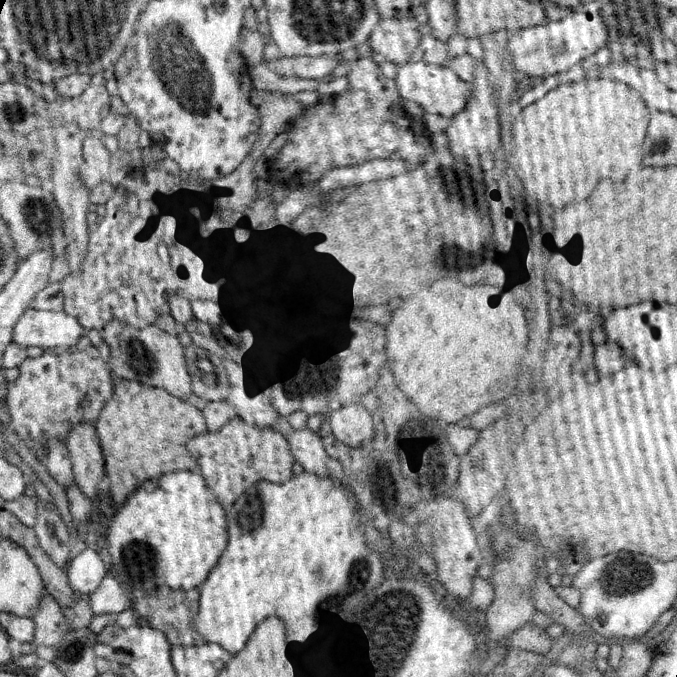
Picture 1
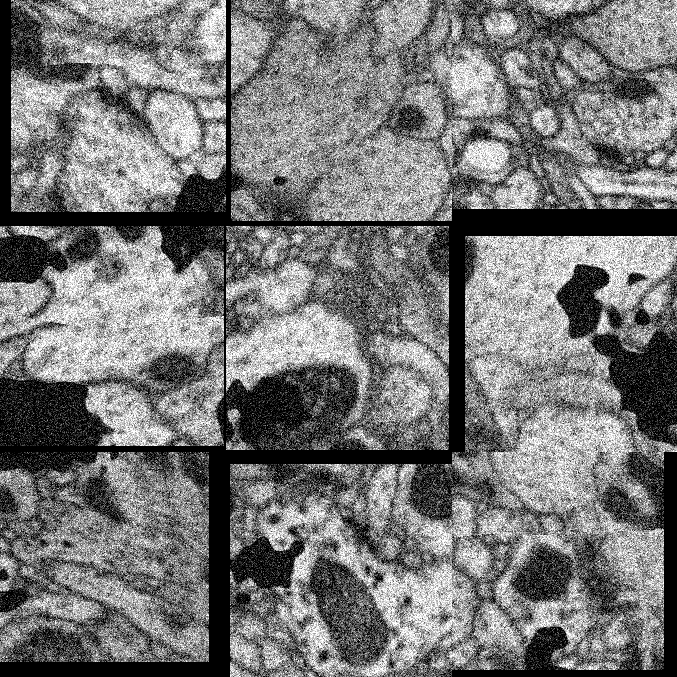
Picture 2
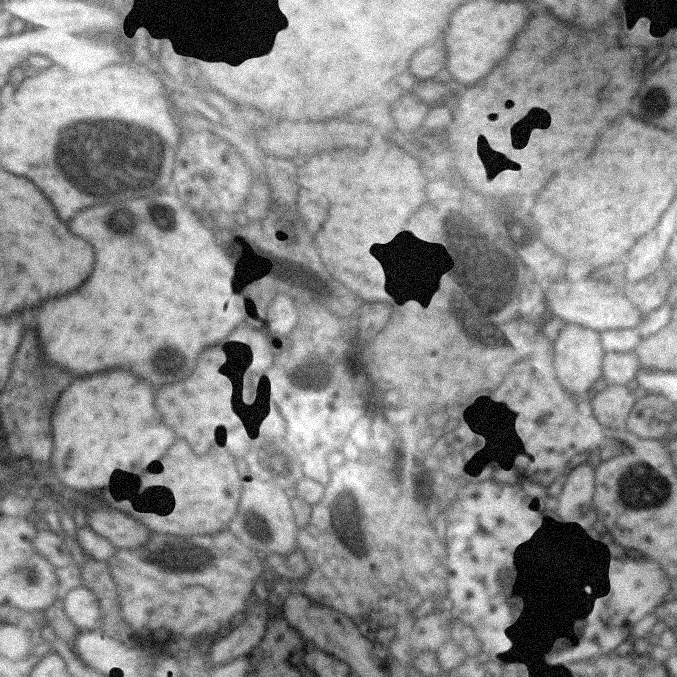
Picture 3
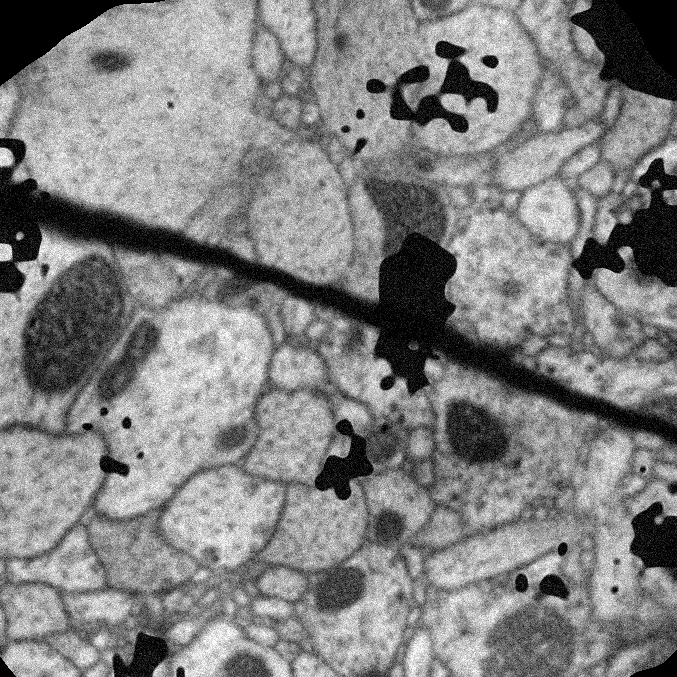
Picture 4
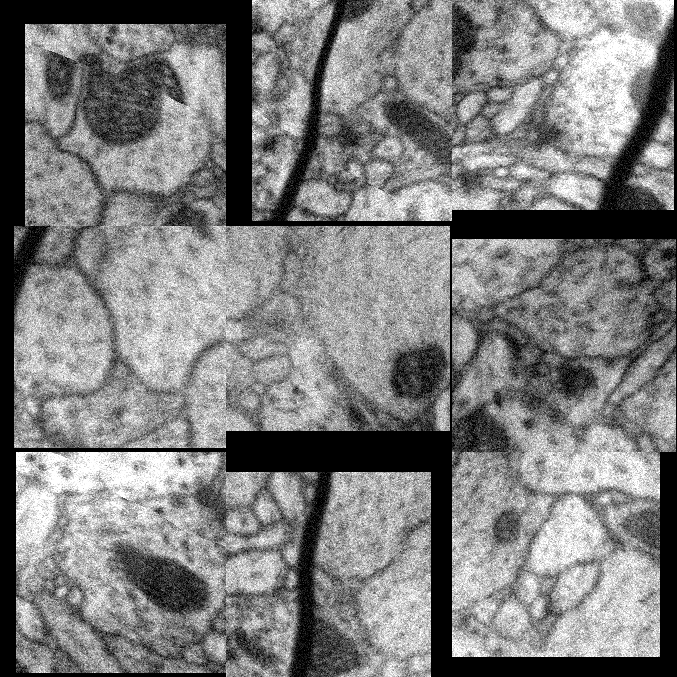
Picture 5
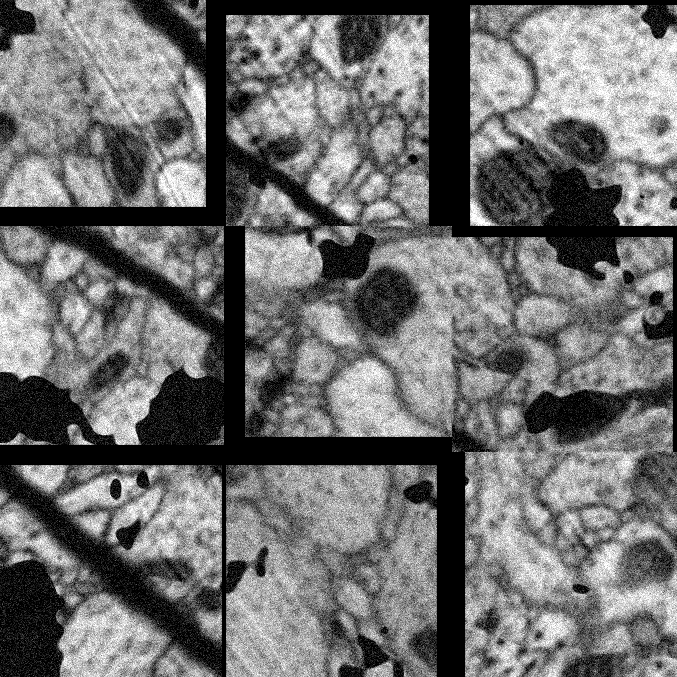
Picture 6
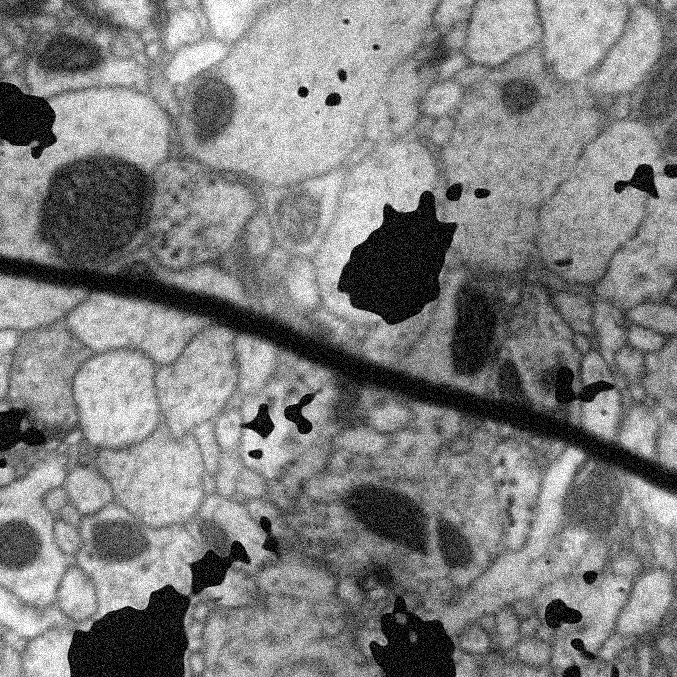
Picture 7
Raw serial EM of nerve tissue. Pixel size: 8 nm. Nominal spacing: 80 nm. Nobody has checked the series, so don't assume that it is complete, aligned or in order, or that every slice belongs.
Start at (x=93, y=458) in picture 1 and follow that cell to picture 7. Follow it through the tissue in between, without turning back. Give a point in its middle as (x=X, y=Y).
(x=88, y=491)

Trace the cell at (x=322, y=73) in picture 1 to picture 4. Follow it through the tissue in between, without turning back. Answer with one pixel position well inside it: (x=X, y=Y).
(x=618, y=333)

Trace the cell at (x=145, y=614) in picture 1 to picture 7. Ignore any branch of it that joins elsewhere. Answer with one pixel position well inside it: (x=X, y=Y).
(x=45, y=362)

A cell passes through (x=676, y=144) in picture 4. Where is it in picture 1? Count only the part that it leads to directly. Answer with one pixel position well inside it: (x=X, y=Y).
(x=440, y=7)

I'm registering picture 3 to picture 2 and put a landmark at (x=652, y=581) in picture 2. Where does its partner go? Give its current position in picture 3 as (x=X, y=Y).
(x=421, y=381)

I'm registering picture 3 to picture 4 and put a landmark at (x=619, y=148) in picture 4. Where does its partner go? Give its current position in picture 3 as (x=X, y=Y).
(x=656, y=352)

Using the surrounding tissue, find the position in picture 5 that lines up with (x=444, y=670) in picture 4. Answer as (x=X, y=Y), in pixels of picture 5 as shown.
(x=493, y=90)

